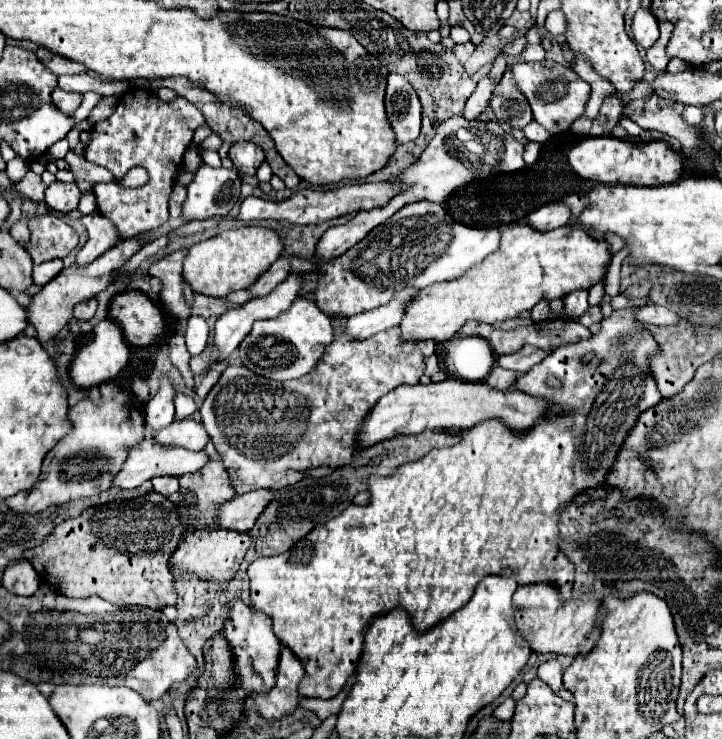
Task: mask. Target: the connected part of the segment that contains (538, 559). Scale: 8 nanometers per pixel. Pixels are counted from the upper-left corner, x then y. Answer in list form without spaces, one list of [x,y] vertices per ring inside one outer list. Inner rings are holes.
[[[631,306],[625,310],[617,310],[613,312],[609,318],[605,318],[601,322],[601,332],[593,334],[589,340],[581,340],[577,344],[567,344],[557,348],[557,352],[553,350],[541,364],[533,366],[529,372],[525,372],[523,376],[519,376],[511,388],[521,390],[525,394],[537,396],[537,398],[545,398],[547,402],[551,402],[553,406],[561,408],[561,412],[557,414],[545,414],[539,422],[535,422],[527,432],[513,432],[503,420],[483,420],[481,424],[461,430],[461,438],[457,444],[447,446],[447,448],[433,448],[431,452],[427,452],[423,458],[415,460],[415,462],[405,462],[401,466],[397,466],[393,470],[393,474],[389,476],[377,476],[373,474],[369,478],[367,490],[369,490],[369,504],[359,506],[359,504],[351,504],[347,510],[343,510],[339,516],[331,518],[323,528],[313,528],[305,538],[301,538],[289,552],[283,552],[279,556],[271,556],[271,558],[259,558],[255,560],[247,574],[251,580],[251,606],[255,610],[265,612],[267,616],[271,616],[273,620],[273,632],[275,636],[281,640],[281,644],[285,644],[287,648],[293,650],[293,654],[301,660],[301,664],[307,670],[307,678],[301,682],[299,690],[301,696],[309,696],[309,698],[333,698],[347,682],[347,678],[353,674],[353,670],[357,668],[357,658],[359,658],[359,638],[365,636],[367,626],[373,618],[377,618],[379,614],[389,612],[395,606],[403,606],[411,618],[413,618],[413,626],[417,630],[427,630],[431,626],[435,626],[437,622],[445,620],[447,616],[451,616],[455,610],[459,610],[461,606],[465,606],[473,592],[477,582],[487,576],[487,574],[503,574],[503,576],[511,576],[517,572],[519,584],[533,584],[533,582],[555,582],[561,588],[561,598],[567,600],[571,596],[573,590],[573,578],[575,578],[575,566],[573,562],[559,550],[559,514],[563,512],[565,506],[569,506],[573,502],[573,498],[585,490],[597,488],[597,486],[607,486],[607,476],[611,472],[611,466],[617,460],[617,454],[625,442],[625,438],[629,436],[629,432],[633,430],[633,426],[637,424],[637,418],[649,410],[655,408],[663,396],[657,392],[657,382],[653,380],[649,362],[653,360],[653,356],[659,354],[659,344],[653,340],[653,334],[645,328],[643,322],[635,320],[635,312],[641,310],[639,306]],[[587,354],[593,354],[591,360],[585,360]],[[549,378],[557,378],[561,382],[559,388],[553,388],[547,384]]]

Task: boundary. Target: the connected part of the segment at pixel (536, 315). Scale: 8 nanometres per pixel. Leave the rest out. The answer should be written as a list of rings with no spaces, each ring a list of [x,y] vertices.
[[[541,300],[541,302],[531,310],[531,318],[533,318],[535,322],[541,322],[541,320],[547,320],[547,318],[549,318],[549,312],[551,312],[549,302],[547,302],[547,300]]]

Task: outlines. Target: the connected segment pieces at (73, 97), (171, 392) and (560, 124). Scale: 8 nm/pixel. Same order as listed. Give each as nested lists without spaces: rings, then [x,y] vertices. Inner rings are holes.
[[[55,88],[51,96],[53,96],[53,104],[55,104],[61,112],[65,112],[67,116],[73,114],[73,112],[77,110],[77,106],[81,104],[81,94],[65,92],[65,90],[59,90],[59,88]]]
[[[161,374],[159,376],[159,392],[147,402],[147,410],[145,410],[145,420],[149,422],[149,426],[155,430],[171,424],[175,420],[175,386],[173,382]]]
[[[521,62],[511,68],[513,80],[519,88],[519,92],[527,98],[531,110],[533,110],[533,120],[539,122],[543,128],[549,130],[549,134],[561,134],[567,132],[573,120],[577,120],[583,114],[585,102],[589,98],[589,84],[581,80],[573,68],[563,66],[563,64],[547,64],[543,62]]]

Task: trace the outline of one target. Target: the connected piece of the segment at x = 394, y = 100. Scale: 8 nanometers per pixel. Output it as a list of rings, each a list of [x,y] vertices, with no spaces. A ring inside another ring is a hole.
[[[389,74],[385,110],[397,144],[411,142],[421,130],[421,104],[413,86],[399,74]]]

